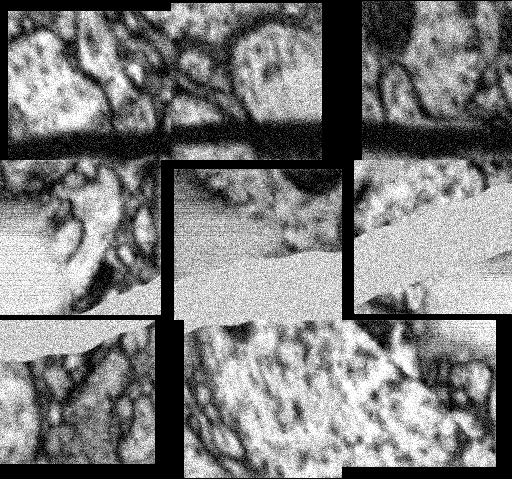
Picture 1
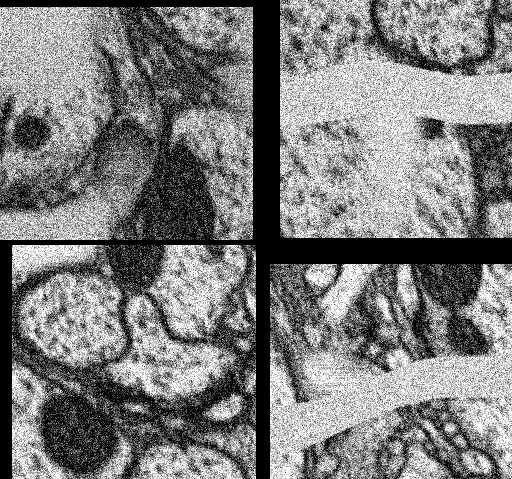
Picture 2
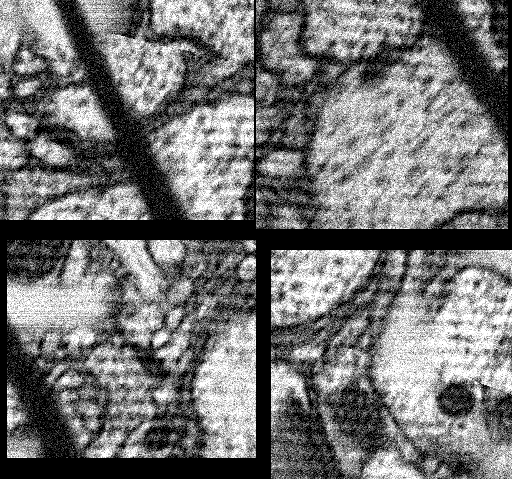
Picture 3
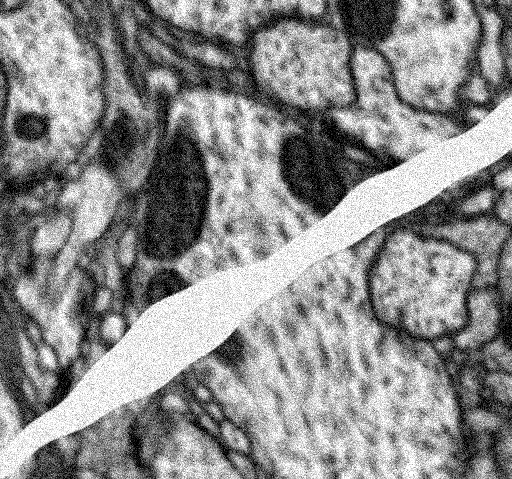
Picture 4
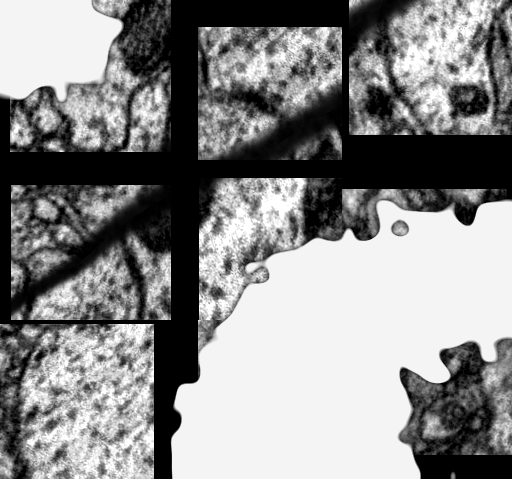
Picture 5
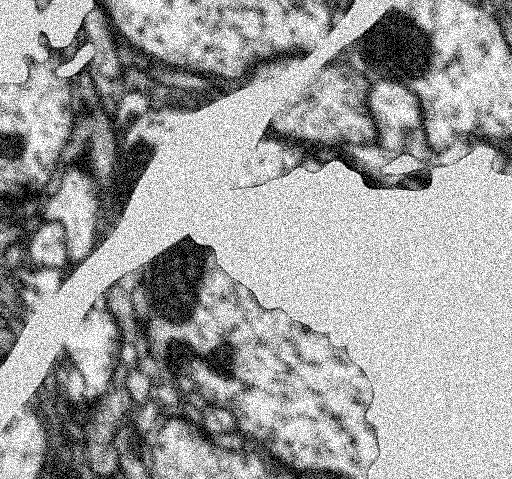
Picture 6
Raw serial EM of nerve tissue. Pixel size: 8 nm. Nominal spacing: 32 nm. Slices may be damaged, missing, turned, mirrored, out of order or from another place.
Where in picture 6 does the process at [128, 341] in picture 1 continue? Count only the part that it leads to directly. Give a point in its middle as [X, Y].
[139, 385]

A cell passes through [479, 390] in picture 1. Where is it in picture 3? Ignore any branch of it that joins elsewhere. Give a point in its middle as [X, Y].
[260, 123]

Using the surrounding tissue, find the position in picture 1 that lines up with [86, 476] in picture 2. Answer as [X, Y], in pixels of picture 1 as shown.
[319, 202]

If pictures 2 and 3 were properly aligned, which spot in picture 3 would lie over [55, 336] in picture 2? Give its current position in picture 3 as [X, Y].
[145, 89]

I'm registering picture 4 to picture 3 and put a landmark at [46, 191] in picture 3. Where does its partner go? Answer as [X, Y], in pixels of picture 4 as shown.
[468, 240]

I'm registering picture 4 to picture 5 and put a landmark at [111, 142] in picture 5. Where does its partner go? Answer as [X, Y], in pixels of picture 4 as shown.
[414, 101]

